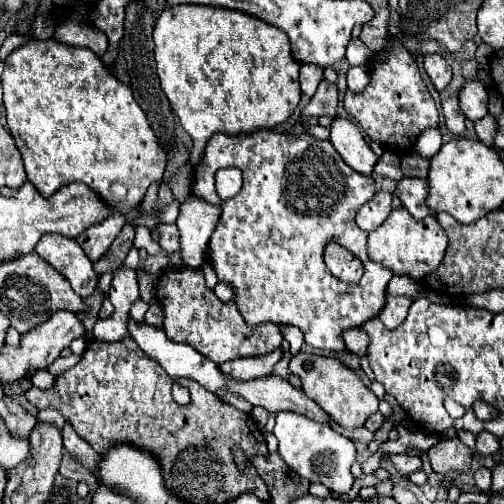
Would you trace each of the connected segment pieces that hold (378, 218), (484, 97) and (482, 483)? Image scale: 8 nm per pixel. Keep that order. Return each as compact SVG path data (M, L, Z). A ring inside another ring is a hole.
M380 190L380 192L376 192L376 196L372 200L368 200L358 210L356 224L364 232L372 232L372 230L376 230L388 218L390 210L392 210L392 194L388 190Z
M480 80L464 82L464 86L458 94L458 100L460 100L460 110L472 122L476 122L488 114L488 92Z
M480 466L480 468L474 472L474 480L476 480L476 486L478 486L480 490L488 490L490 484L492 484L492 470Z

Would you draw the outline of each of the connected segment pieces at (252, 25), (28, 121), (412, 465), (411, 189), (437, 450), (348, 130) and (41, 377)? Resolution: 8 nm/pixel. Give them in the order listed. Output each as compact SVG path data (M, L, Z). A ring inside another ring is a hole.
M168 6L156 20L154 44L160 86L168 96L174 114L180 118L180 124L194 140L190 152L192 166L202 160L202 152L212 134L248 134L258 128L274 128L286 122L300 102L298 62L292 58L288 36L250 14L216 6Z
M48 38L48 40L34 40L34 42L28 42L20 48L16 48L6 60L4 60L4 74L2 74L2 86L4 86L4 108L6 108L6 116L8 116L8 128L10 128L10 134L14 136L16 140L16 146L22 154L22 160L24 160L24 168L26 168L26 174L28 174L28 180L38 188L38 192L42 196L52 196L56 190L60 190L60 186L64 184L70 184L70 182L84 182L86 186L90 186L112 210L118 210L120 214L128 214L134 206L138 206L138 202L144 198L146 190L150 184L154 182L162 182L162 176L164 176L164 168L166 168L166 154L164 150L160 148L156 136L154 136L154 130L150 128L150 122L146 120L146 114L144 110L136 104L134 96L132 96L132 90L122 84L118 78L114 78L108 68L104 66L104 62L88 48L74 48L74 46L66 46L66 44L60 44L60 42L54 42L54 38ZM112 182L122 182L128 190L126 198L120 202L120 204L114 204L112 202L112 194L110 194L110 184Z
M392 454L390 456L390 462L394 464L396 472L402 476L402 478L408 478L410 474L418 472L422 468L422 460L418 456L406 456L406 454Z
M402 178L398 182L396 194L402 200L402 204L408 208L408 212L416 218L422 220L426 216L434 216L434 210L426 206L426 196L428 196L428 182L420 178Z
M458 438L440 440L428 450L428 458L430 458L432 470L440 474L448 474L448 472L466 474L470 472L470 464L472 464L470 448Z
M334 118L330 126L330 142L342 160L360 174L372 174L376 164L376 154L364 140L362 132L346 118Z
M38 370L30 380L38 388L52 388L52 384L54 384L54 376L48 370Z

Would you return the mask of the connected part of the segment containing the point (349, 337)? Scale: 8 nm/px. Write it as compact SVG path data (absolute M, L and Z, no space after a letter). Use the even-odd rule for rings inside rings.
M350 328L346 332L342 332L342 338L344 338L344 344L350 352L362 356L366 354L366 346L368 346L368 336L364 332L360 332L358 328Z

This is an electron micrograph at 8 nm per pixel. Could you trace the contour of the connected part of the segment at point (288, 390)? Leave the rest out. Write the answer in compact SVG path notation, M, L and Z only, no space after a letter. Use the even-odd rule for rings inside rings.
M270 374L270 376L242 382L242 384L236 384L236 382L228 382L228 384L232 392L242 394L254 406L264 406L268 412L290 410L330 426L330 416L322 412L322 408L318 408L318 404L314 404L314 400L310 400L302 392L302 388L294 388L288 380L280 376Z

